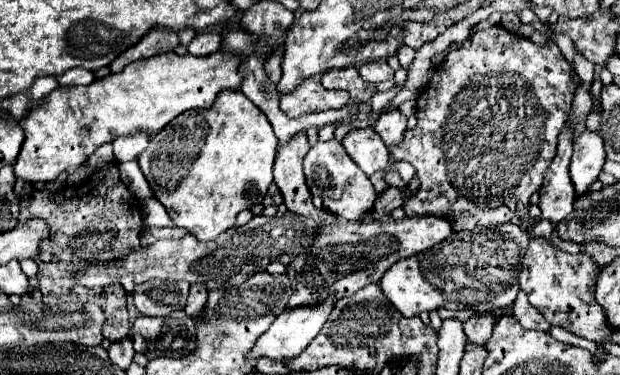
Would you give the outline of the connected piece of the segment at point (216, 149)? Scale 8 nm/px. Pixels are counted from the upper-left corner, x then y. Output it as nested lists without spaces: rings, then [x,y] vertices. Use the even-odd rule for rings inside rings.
[[[224,90],[212,108],[188,110],[188,114],[180,114],[154,138],[150,138],[150,146],[138,156],[138,164],[152,188],[152,194],[168,210],[174,226],[184,228],[202,242],[208,242],[234,228],[236,216],[242,210],[262,204],[268,186],[272,184],[276,146],[276,134],[272,134],[268,118],[264,118],[264,114],[260,114],[260,110],[256,110],[256,106],[252,106],[252,102],[248,102],[242,92]]]

